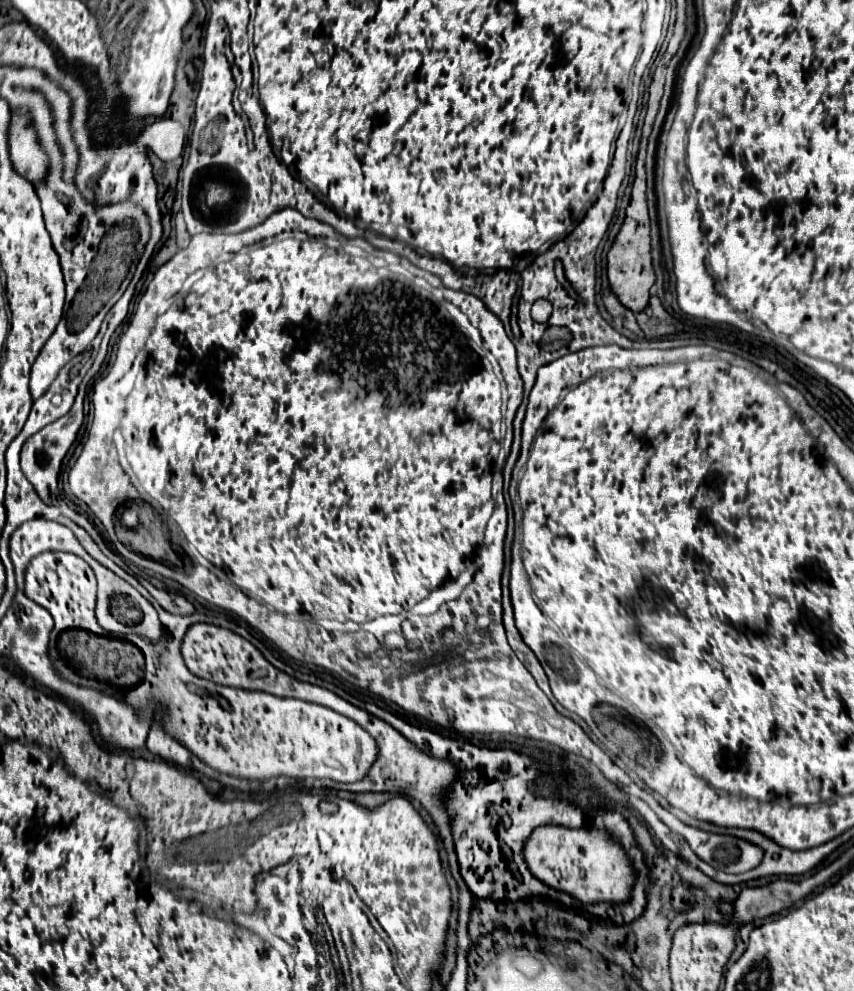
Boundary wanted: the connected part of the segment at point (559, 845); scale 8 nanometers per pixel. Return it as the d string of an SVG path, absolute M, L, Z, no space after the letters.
M540 826L528 838L524 856L534 876L546 880L548 886L570 892L582 904L624 902L634 884L634 870L628 864L628 856L624 856L620 844L596 828L568 830L560 826Z

